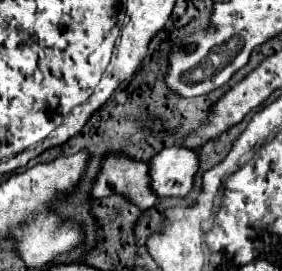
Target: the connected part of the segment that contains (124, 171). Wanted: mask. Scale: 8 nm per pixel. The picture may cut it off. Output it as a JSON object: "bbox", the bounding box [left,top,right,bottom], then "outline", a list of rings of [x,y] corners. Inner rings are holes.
{"bbox":[90,154,158,210],"outline":[[[110,154],[102,158],[102,168],[90,190],[92,200],[110,194],[128,198],[140,210],[152,208],[158,202],[158,196],[148,188],[148,166],[124,154]]]}

